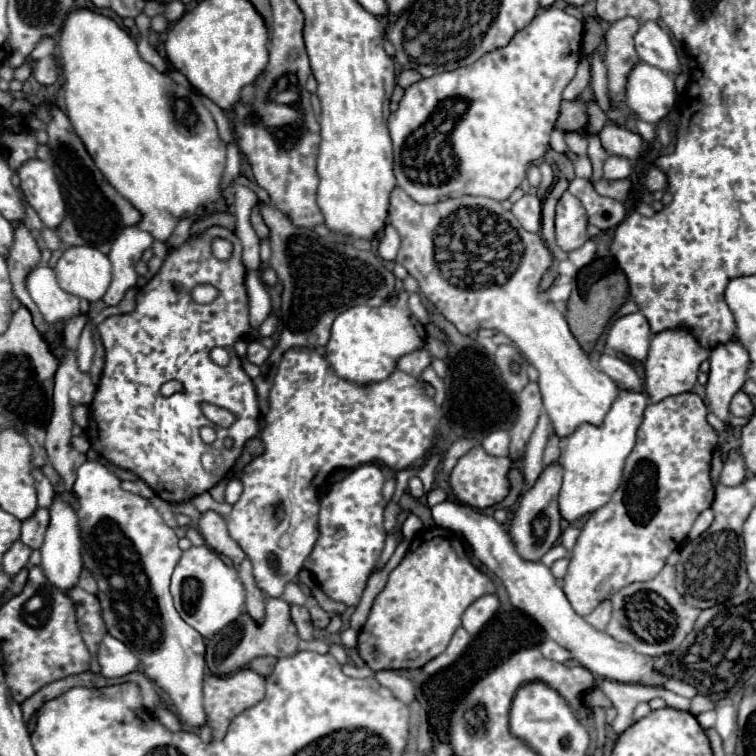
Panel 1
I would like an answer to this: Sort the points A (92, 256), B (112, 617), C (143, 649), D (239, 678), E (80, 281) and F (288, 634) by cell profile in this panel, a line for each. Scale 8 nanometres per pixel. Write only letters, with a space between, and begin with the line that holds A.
A E
B C
D
F

